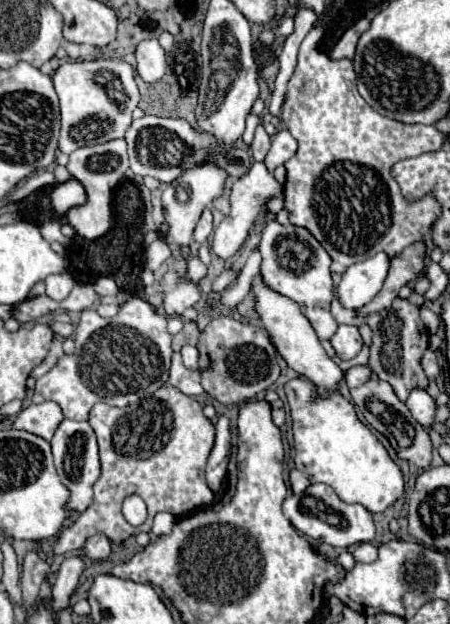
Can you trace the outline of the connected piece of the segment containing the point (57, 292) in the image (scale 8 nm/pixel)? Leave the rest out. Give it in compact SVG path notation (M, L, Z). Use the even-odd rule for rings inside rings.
M59 273L59 275L53 275L53 277L47 277L45 279L45 285L47 285L47 295L55 301L63 301L73 285L75 285L75 279L69 275L69 273Z

